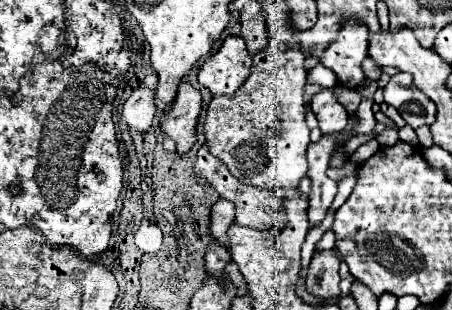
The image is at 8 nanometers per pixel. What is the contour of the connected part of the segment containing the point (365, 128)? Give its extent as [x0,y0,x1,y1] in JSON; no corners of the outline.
[355,98,377,134]

